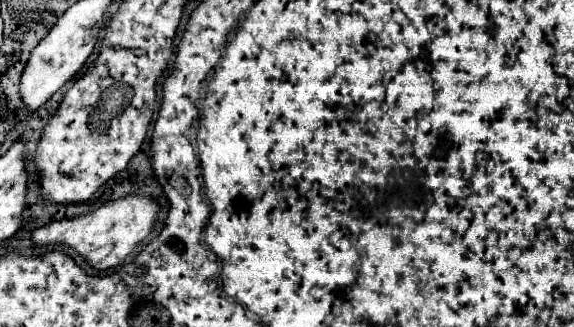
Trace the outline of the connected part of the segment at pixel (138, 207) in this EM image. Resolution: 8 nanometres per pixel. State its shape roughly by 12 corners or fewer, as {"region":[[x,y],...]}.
{"region":[[142,195],[52,221],[32,245],[72,247],[94,269],[118,267],[152,231]]}

